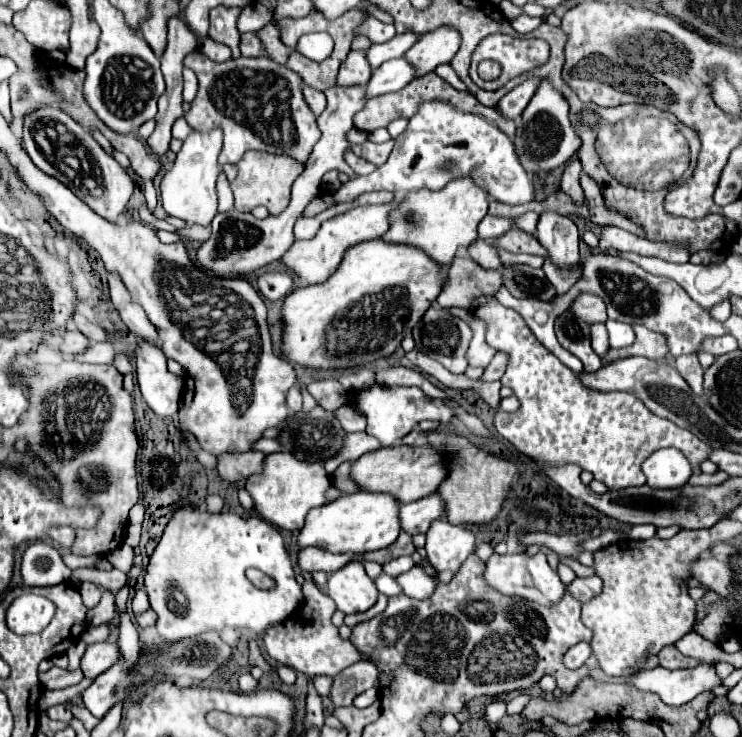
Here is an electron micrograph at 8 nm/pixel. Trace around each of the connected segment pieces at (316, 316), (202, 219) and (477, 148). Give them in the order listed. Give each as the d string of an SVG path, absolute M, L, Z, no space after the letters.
M383 238L351 246L339 268L323 282L293 290L283 302L283 354L287 360L311 368L347 368L387 358L401 344L403 336L413 330L425 310L437 300L447 282L447 268L439 266L429 254L411 244L393 244Z
M193 128L193 132L183 140L183 146L177 152L173 166L167 170L167 174L161 180L161 204L169 216L181 218L187 224L201 224L201 226L211 224L213 216L217 214L215 182L221 170L217 162L221 144L223 144L221 128L213 128L209 132Z
M427 102L427 106L421 106L419 112L409 118L407 130L395 140L395 148L383 166L379 166L369 176L357 176L349 180L335 192L323 194L323 200L327 204L347 204L353 202L359 194L373 190L439 190L453 178L461 178L471 170L479 174L479 182L487 186L487 192L497 202L527 204L535 200L533 180L521 166L513 142L495 124L483 116L455 110L445 102Z

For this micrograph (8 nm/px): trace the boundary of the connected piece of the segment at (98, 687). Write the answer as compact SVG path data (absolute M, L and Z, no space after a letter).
M121 658L115 666L97 676L95 682L83 692L85 708L101 720L109 708L113 708L119 700L125 698L127 684L131 684L131 678L127 678L125 662Z

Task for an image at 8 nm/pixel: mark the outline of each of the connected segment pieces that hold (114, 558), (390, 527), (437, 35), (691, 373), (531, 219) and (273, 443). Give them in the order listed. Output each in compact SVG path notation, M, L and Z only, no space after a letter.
M125 543L106 556L107 560L114 568L121 570L124 573L127 573L131 569L134 557L133 549Z
M359 490L355 494L343 494L341 498L311 508L305 526L299 532L299 548L319 546L329 552L349 552L349 554L365 554L371 550L381 550L393 544L401 532L399 522L401 502L393 494L367 492Z
M439 26L425 32L419 42L407 50L405 58L419 70L419 76L433 72L439 64L451 62L461 46L461 34L453 26Z
M683 354L683 356L677 356L675 358L675 368L679 370L679 374L687 380L687 384L691 386L691 390L695 394L703 394L701 390L701 384L703 384L703 368L697 360L695 354Z
M535 212L523 214L523 216L517 218L517 228L525 230L529 234L535 234L535 222L537 222L537 218L539 218L539 214L535 214Z
M261 438L257 444L255 444L257 450L263 450L265 454L271 454L271 452L281 452L283 446L277 438Z

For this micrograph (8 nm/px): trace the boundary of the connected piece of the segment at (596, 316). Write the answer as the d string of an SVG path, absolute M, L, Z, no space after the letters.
M591 292L579 294L579 298L573 302L571 310L573 310L579 318L583 318L585 322L589 322L589 324L605 322L605 320L607 320L603 298L599 298L597 294L591 294Z

